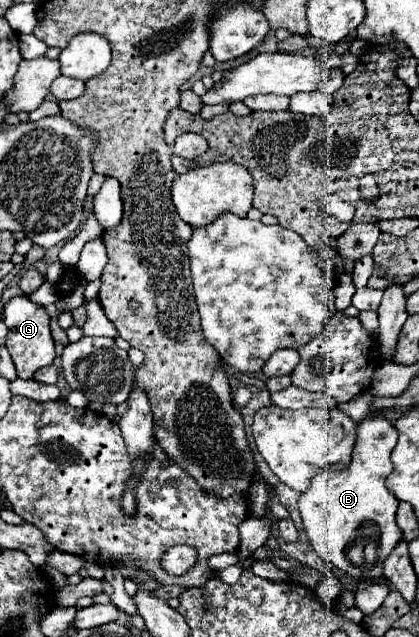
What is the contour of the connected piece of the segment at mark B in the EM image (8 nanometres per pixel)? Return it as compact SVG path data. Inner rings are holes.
M382 415L364 419L358 425L358 439L354 445L352 463L344 471L314 477L310 489L298 499L308 541L314 545L322 559L330 561L334 567L348 573L350 577L380 579L384 575L384 559L402 541L402 531L396 525L398 499L386 485L388 475L394 471L390 453L396 445L396 437L396 429ZM364 525L372 527L372 531L366 531L366 541L362 549L364 563L354 563L348 559L348 553L358 535L358 529Z

